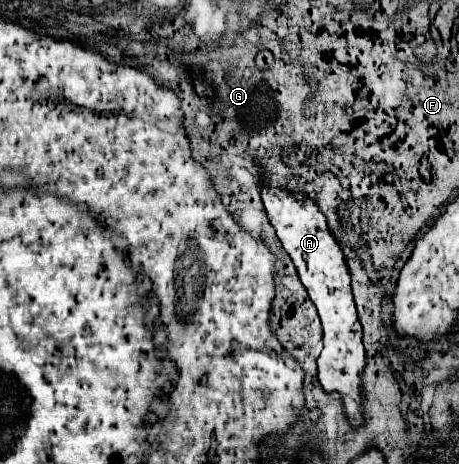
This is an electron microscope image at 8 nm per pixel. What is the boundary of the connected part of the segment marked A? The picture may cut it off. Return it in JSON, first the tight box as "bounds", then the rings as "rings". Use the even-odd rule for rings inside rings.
{"bounds":[261,189,365,425],"rings":[[[263,189],[261,191],[265,209],[269,213],[271,225],[277,231],[283,249],[293,259],[299,279],[309,291],[315,303],[321,323],[323,323],[323,351],[317,359],[319,383],[325,391],[339,391],[345,401],[345,413],[353,425],[361,423],[361,395],[359,395],[359,375],[365,367],[365,349],[361,343],[361,325],[357,319],[357,309],[351,297],[349,271],[343,253],[327,229],[327,221],[315,203],[295,201],[289,191],[283,189]]]}

